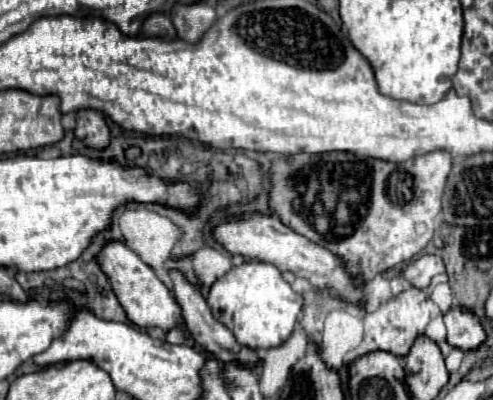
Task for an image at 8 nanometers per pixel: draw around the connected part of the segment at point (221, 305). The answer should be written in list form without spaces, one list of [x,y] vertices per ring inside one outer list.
[[[262,261],[232,267],[226,275],[214,281],[206,301],[212,315],[234,333],[240,345],[250,349],[270,349],[282,345],[292,335],[296,317],[302,309],[302,295],[298,295],[282,279],[282,273],[274,265]]]

